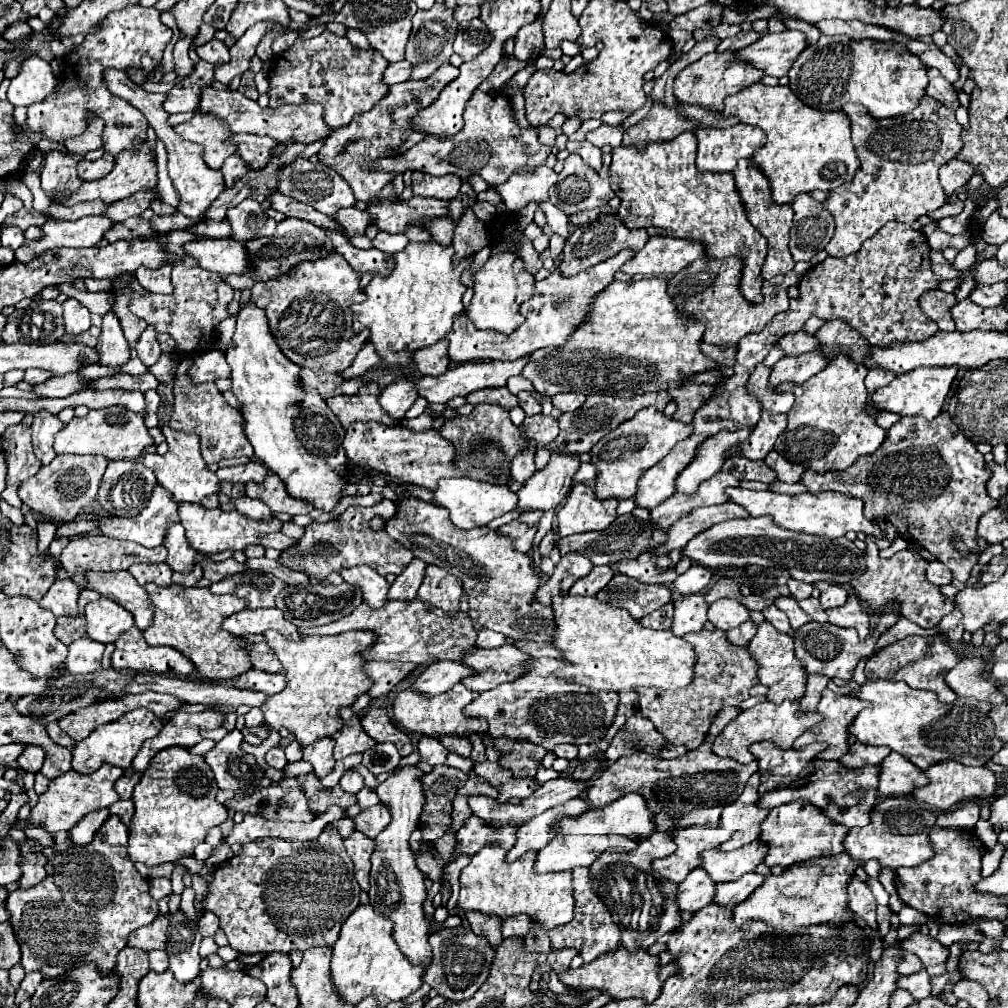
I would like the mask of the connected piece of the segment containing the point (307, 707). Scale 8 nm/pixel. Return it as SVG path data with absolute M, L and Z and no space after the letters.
M270 630L264 632L266 644L278 656L286 674L286 688L278 694L266 698L260 706L264 712L264 728L268 732L280 732L286 728L298 742L300 748L316 742L318 738L330 738L338 732L344 722L338 716L338 710L350 706L356 696L364 694L372 682L366 678L360 658L360 652L374 642L370 632L344 632L338 636L302 636L298 642L282 638L282 634Z

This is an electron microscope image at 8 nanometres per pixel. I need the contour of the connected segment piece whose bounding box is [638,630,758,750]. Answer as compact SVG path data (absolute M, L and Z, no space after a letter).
M700 630L684 636L694 652L696 652L696 664L694 664L694 678L686 686L686 690L658 690L658 688L640 688L640 714L648 720L652 720L654 728L668 740L672 746L686 746L688 750L698 748L704 742L704 734L708 732L708 726L712 724L712 718L718 714L718 710L726 704L738 706L742 704L750 694L748 690L758 684L754 660L750 658L746 646L734 646L726 640L722 630Z

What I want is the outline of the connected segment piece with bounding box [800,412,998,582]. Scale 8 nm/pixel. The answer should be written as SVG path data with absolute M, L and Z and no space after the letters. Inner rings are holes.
M940 412L930 422L918 416L900 418L874 454L860 456L846 470L826 474L806 470L800 482L808 492L834 490L860 498L866 518L874 524L880 520L892 524L906 542L928 550L952 570L954 578L966 582L980 556L976 542L978 520L998 504L986 492L988 478L990 472L984 468L984 456L976 450L974 442L952 424L948 412ZM954 538L964 542L970 554L960 554Z

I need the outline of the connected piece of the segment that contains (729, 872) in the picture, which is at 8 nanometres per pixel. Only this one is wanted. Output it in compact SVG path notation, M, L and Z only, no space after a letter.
M758 840L732 850L732 852L722 852L722 850L706 850L702 854L702 868L708 872L708 876L714 882L730 882L746 872L752 872L762 858L766 856L766 846Z

